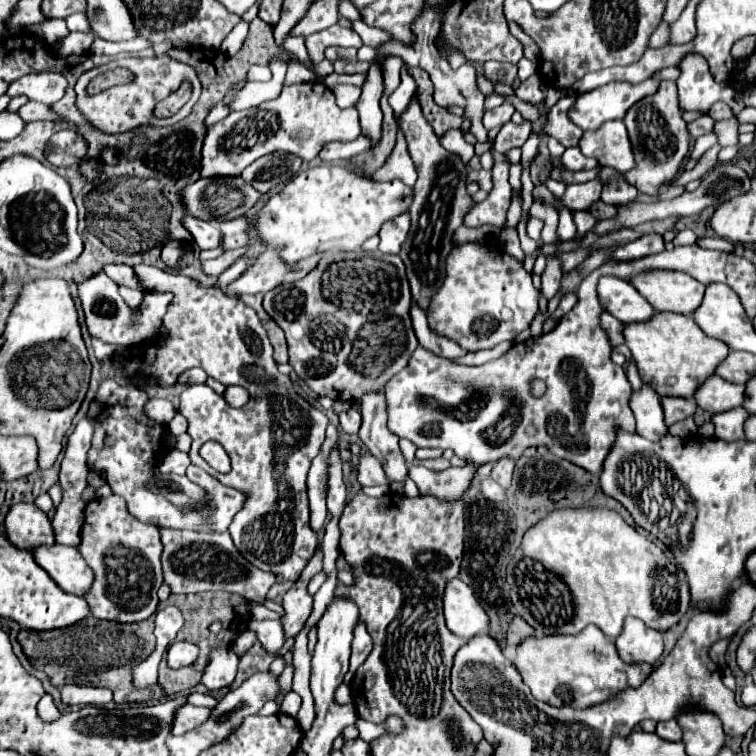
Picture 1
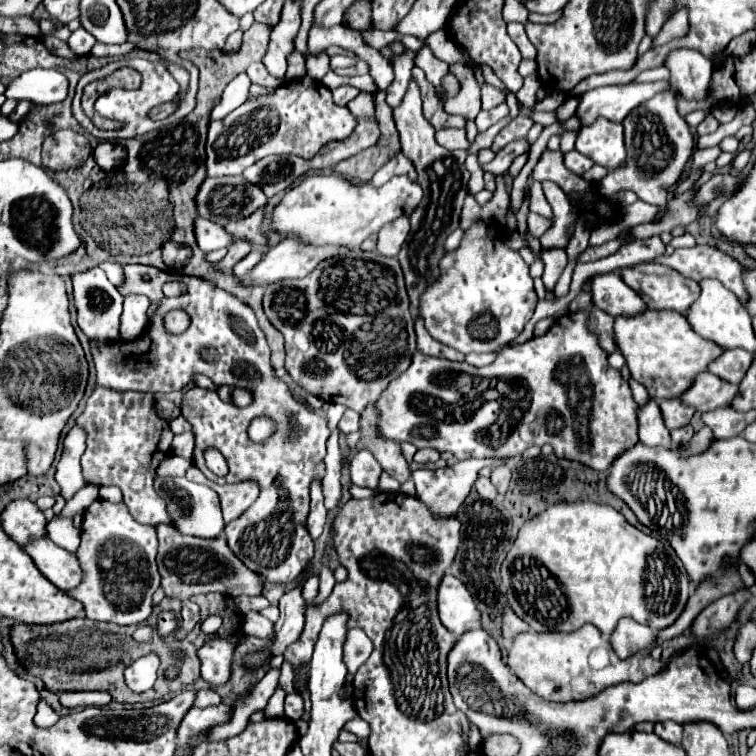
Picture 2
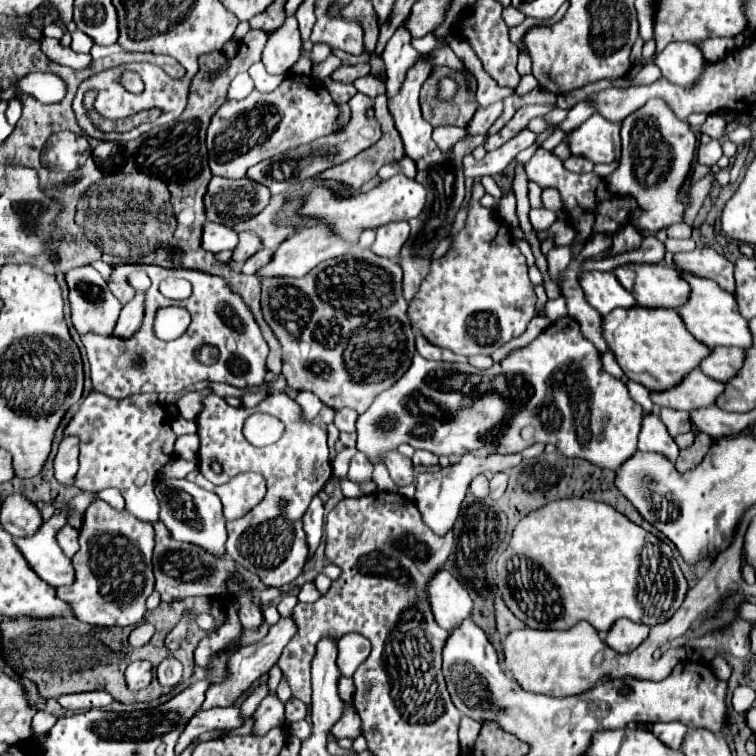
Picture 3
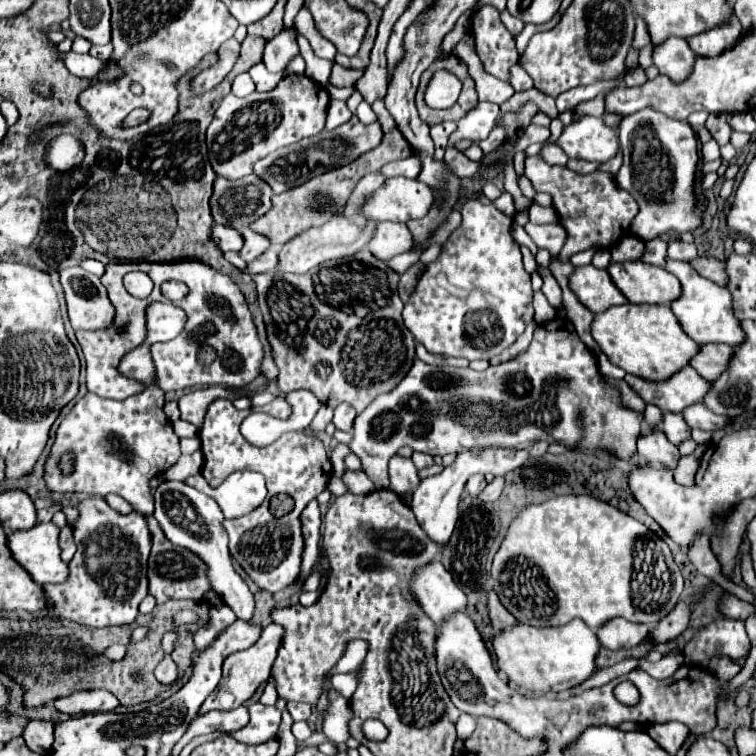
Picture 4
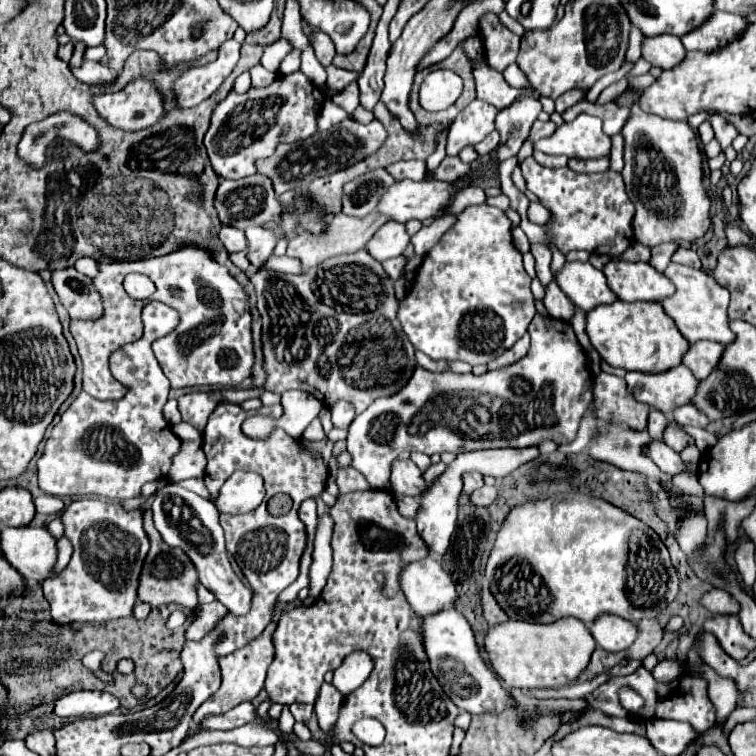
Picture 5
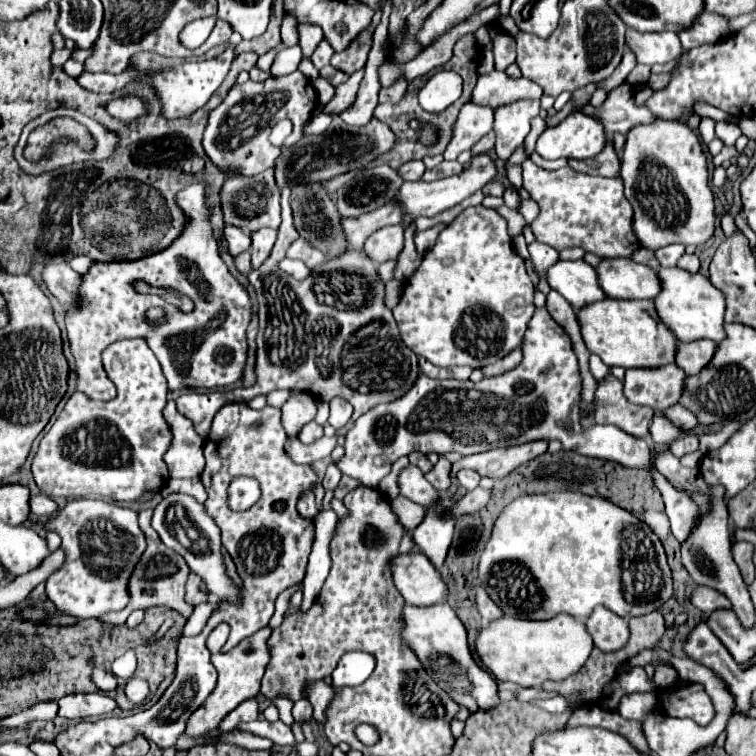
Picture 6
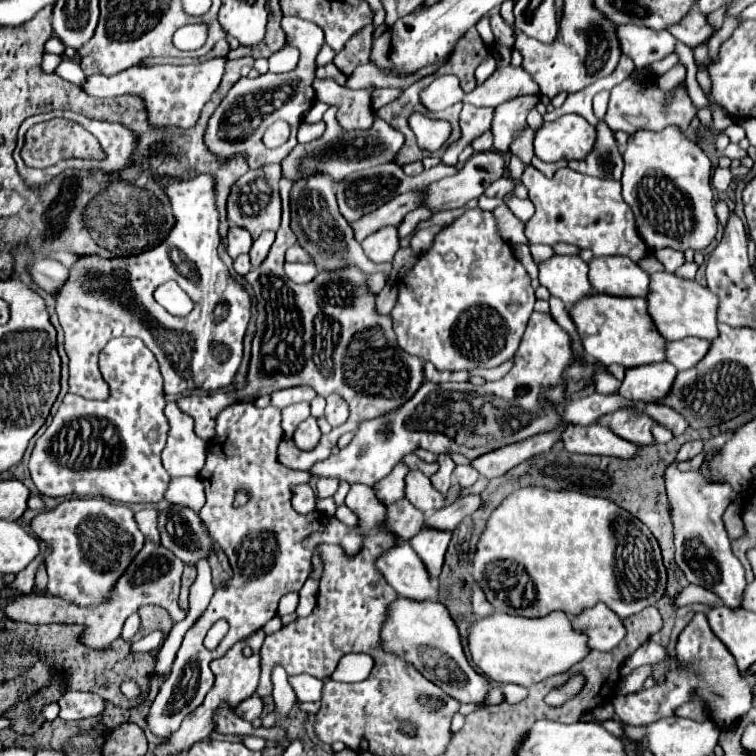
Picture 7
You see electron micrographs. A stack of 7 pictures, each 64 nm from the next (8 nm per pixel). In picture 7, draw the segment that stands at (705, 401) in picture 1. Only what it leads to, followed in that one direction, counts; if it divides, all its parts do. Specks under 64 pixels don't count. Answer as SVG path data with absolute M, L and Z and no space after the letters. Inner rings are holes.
M670 362L628 368L618 392L632 402L658 404L668 396L668 390L672 390L672 378L676 378L676 374L678 370Z

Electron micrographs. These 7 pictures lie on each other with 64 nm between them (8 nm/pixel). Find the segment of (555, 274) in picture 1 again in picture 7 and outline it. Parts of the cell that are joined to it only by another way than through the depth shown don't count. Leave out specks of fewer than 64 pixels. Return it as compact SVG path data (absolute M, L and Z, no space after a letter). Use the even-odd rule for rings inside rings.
M528 164L522 174L522 184L528 188L530 200L536 206L536 214L526 222L526 238L530 244L554 246L566 242L582 250L592 250L594 256L628 256L634 262L648 252L636 230L634 214L622 200L618 180L592 178L568 166L556 170L552 178L546 178Z

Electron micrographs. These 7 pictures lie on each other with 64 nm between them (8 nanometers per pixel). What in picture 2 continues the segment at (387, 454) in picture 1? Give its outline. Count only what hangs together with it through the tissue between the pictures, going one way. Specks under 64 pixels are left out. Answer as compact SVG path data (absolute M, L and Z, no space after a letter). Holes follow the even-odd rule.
M372 402L372 406L366 406L362 412L362 428L360 428L362 438L360 440L372 452L372 456L380 462L384 472L388 472L400 484L404 484L410 478L410 466L400 450L400 444L380 434L378 420L380 420L380 412L376 404Z

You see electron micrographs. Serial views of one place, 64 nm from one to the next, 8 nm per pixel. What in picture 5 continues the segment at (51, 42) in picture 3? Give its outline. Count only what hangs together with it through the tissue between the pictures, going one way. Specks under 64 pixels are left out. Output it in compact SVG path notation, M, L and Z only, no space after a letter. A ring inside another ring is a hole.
M82 60L80 70L82 70L80 72L82 82L110 82L112 80L112 70L108 70L108 66L100 64L98 60Z

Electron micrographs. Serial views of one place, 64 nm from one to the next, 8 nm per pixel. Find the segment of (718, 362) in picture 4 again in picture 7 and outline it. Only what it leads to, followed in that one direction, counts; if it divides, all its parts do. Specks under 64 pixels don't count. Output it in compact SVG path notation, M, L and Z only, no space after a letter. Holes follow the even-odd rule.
M684 338L668 342L666 360L678 370L690 370L692 366L696 366L696 362L700 362L700 358L704 358L704 354L708 354L708 346L710 342L702 338Z

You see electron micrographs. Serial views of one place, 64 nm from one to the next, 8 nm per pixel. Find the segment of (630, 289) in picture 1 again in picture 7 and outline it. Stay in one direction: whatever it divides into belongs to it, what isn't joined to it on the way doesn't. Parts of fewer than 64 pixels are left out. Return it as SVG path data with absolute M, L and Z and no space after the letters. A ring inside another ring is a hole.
M552 256L540 266L540 284L558 296L568 308L586 296L592 296L592 284L588 282L588 264L580 256Z

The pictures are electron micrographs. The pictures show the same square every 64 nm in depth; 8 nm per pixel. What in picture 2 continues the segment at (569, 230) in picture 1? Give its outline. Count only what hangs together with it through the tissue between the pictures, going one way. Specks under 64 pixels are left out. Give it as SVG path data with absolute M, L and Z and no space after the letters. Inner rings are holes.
M544 180L542 188L554 212L554 226L540 238L540 244L546 248L562 246L562 238L568 238L568 228L576 220L576 210L570 206L564 190L556 182Z

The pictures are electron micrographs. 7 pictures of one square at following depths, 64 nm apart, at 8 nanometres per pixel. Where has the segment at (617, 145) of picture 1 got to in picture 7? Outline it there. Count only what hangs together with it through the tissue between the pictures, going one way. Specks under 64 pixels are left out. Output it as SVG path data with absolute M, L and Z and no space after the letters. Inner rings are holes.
M566 114L554 122L544 122L544 126L534 136L534 154L544 162L556 162L556 160L580 160L588 156L596 142L596 126L586 122L578 114Z

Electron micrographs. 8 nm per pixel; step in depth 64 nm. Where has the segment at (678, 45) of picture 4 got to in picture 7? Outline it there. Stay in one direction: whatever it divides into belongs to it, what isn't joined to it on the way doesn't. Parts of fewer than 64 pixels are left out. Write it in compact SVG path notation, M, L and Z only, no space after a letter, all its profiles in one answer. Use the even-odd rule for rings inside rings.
M624 24L618 26L618 36L622 42L622 52L634 60L636 68L644 68L652 62L664 60L674 52L676 46L676 38L668 30L656 32L642 26Z

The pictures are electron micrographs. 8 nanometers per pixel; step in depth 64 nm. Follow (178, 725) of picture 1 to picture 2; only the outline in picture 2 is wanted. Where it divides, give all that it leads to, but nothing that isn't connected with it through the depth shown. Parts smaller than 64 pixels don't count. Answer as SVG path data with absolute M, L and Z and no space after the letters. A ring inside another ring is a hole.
M220 704L220 706L210 706L210 708L196 708L192 706L192 710L188 710L188 714L184 714L184 720L178 726L176 732L176 740L180 742L180 746L184 742L188 742L188 738L200 730L206 730L210 726L218 726L218 724L226 724L230 720L228 714L228 706Z

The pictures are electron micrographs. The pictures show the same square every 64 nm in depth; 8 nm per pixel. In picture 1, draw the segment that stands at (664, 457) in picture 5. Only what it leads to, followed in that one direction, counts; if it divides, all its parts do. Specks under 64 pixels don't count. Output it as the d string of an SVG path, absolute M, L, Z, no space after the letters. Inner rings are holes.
M642 384L640 390L632 392L630 408L636 416L636 430L640 436L648 440L658 440L662 434L668 432L662 416L660 394L650 384Z

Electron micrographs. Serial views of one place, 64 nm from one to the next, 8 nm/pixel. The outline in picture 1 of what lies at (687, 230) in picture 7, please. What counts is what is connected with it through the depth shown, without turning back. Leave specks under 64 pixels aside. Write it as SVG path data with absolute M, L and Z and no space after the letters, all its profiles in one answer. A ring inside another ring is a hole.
M662 80L656 94L650 94L650 98L642 98L640 102L636 102L636 106L632 106L632 110L628 110L628 114L624 116L624 124L628 128L630 142L638 156L636 168L624 176L630 184L634 184L638 188L638 192L656 194L664 182L672 182L676 178L680 164L686 158L688 146L690 146L686 122L682 118L680 106L678 106L676 82Z

